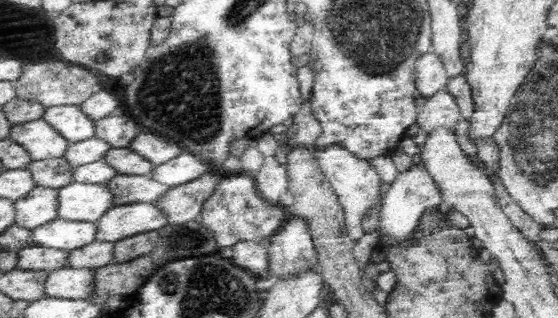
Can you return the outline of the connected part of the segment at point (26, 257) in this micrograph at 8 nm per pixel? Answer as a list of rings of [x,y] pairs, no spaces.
[[[25,247],[19,250],[17,268],[48,272],[63,269],[69,266],[69,253],[70,251],[53,247]]]

